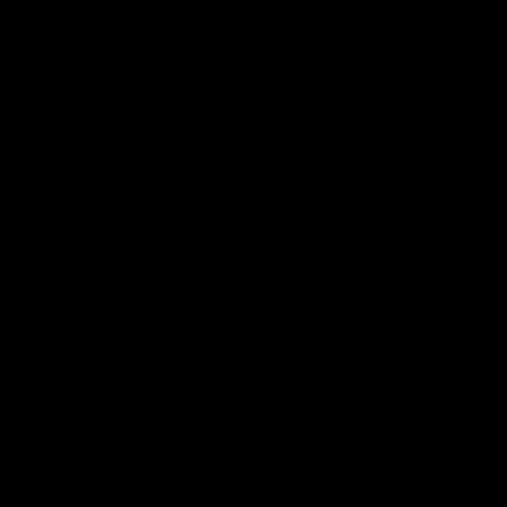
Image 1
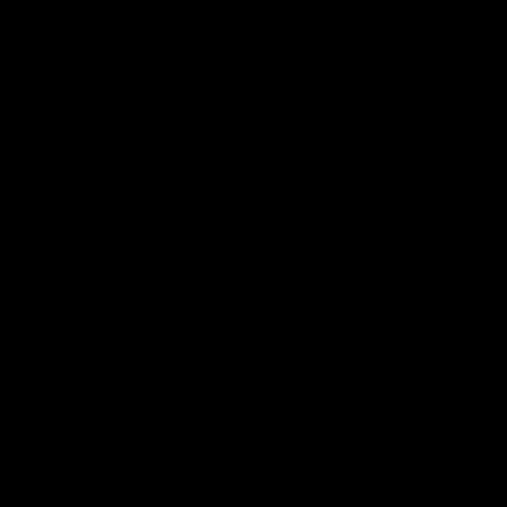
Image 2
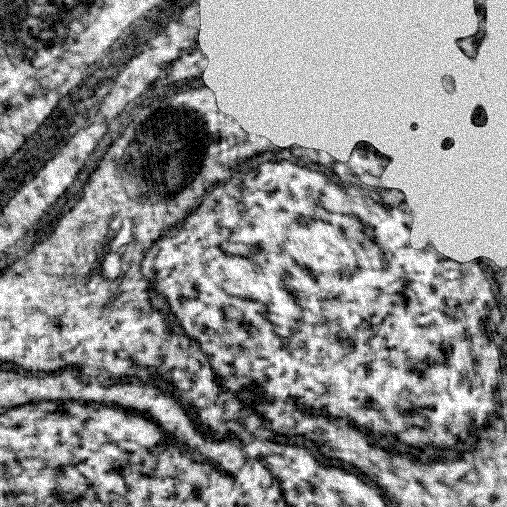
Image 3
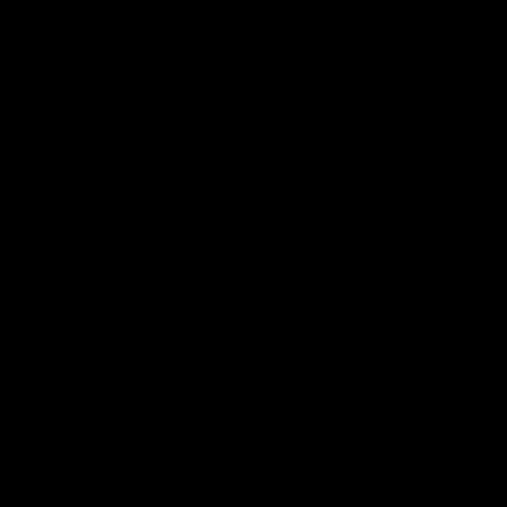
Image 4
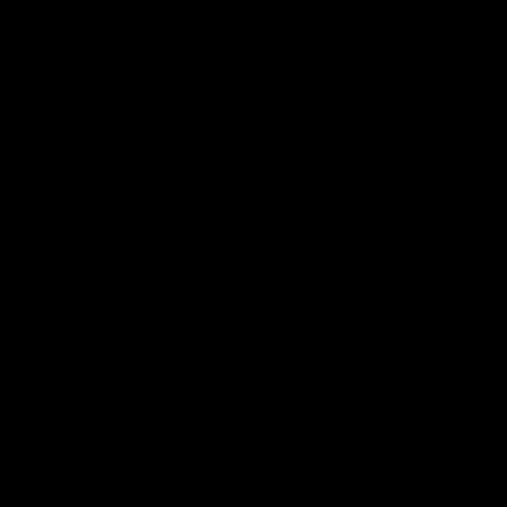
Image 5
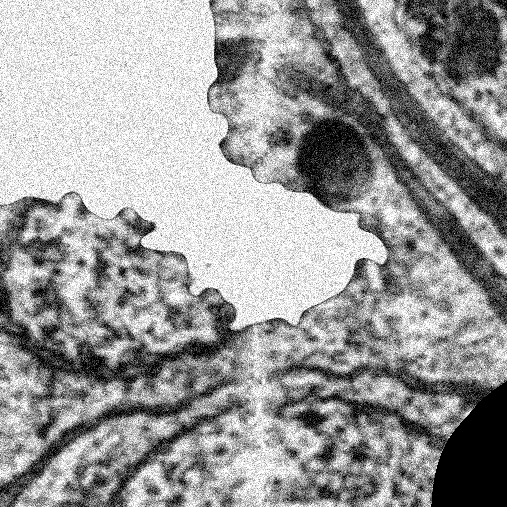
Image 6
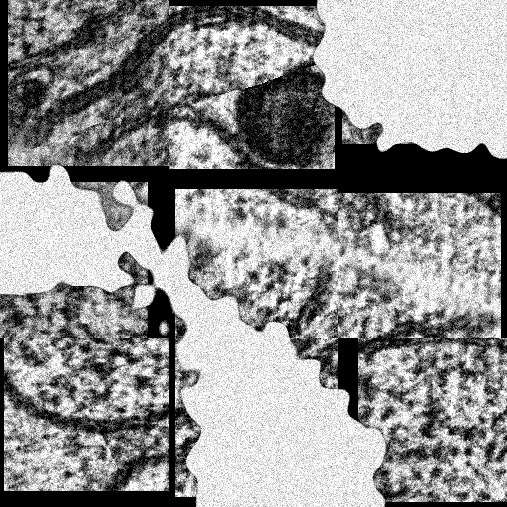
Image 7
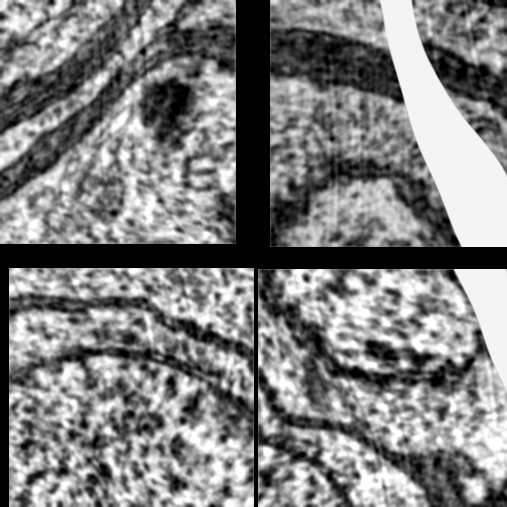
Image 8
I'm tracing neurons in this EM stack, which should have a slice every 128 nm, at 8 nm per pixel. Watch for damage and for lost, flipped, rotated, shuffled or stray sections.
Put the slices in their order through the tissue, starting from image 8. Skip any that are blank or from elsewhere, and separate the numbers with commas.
8, 6, 3, 7

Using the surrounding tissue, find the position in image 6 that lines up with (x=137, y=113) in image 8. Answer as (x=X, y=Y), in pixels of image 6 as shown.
(x=363, y=177)

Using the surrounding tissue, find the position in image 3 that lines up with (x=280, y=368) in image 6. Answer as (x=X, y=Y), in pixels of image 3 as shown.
(x=171, y=370)

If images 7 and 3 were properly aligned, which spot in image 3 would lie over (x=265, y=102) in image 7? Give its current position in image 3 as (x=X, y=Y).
(x=188, y=140)

